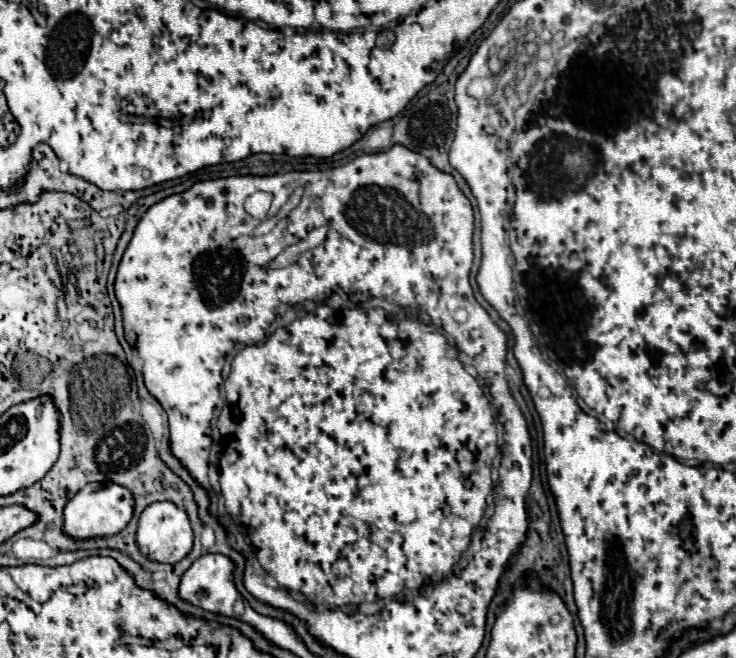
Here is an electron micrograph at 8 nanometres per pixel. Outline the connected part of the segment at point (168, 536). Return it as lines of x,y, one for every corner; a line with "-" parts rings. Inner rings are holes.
170,501
148,505
140,515
138,545
148,553
152,561
158,561
158,563
182,561
192,551
192,545
194,545
194,531
192,531
188,513

